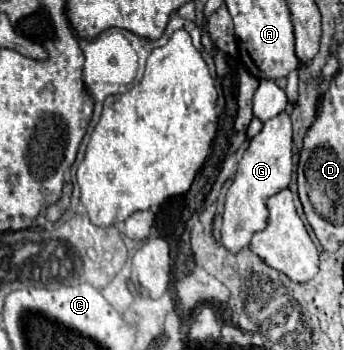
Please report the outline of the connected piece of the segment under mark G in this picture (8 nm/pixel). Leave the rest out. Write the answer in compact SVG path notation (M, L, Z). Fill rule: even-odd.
M285 112L279 116L267 120L263 124L263 130L249 142L249 148L245 150L237 174L233 178L233 184L227 190L225 198L225 210L223 210L223 226L221 226L221 246L227 248L231 254L241 252L249 246L249 240L253 234L265 230L269 220L267 210L267 198L285 190L291 182L291 168L293 168L293 140L291 140L291 120Z

